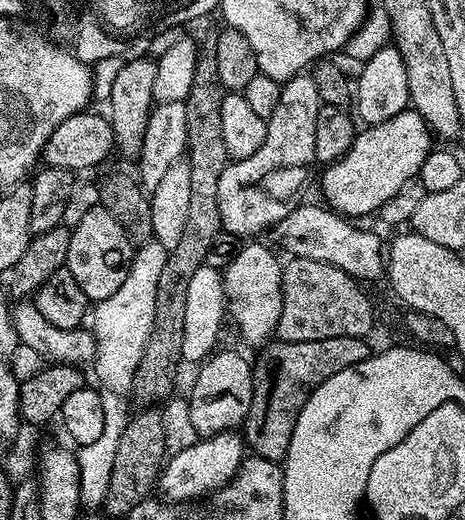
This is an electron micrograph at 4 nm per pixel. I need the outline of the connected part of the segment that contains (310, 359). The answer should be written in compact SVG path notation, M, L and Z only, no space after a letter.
M364 337L269 342L260 351L261 355L254 359L252 400L248 416L242 424L242 438L245 444L263 459L283 460L285 453L290 449L290 437L294 433L298 413L302 413L310 393L314 393L314 389L318 389L318 385L322 385L326 377L334 377L334 373L342 373L342 369L367 359L370 354L368 342Z

